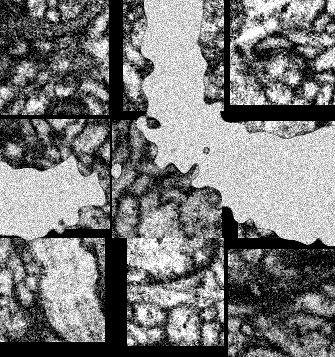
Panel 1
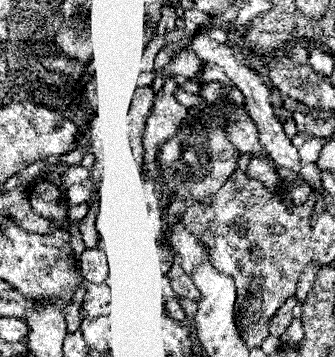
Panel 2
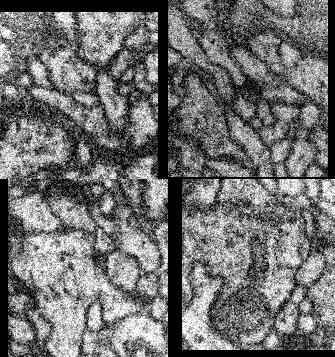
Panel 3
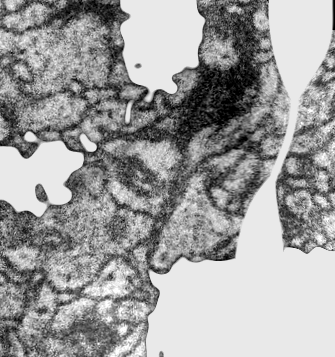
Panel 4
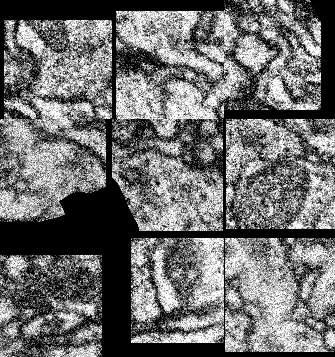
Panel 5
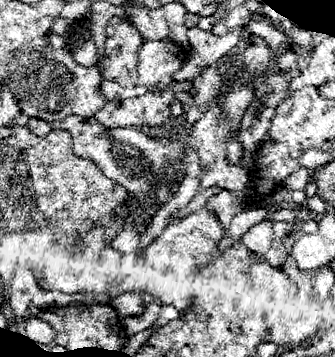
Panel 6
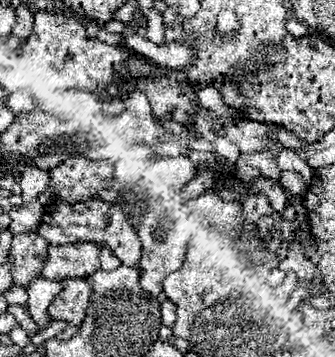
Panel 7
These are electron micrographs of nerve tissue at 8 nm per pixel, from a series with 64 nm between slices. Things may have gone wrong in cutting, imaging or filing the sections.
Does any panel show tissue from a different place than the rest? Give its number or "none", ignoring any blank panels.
none

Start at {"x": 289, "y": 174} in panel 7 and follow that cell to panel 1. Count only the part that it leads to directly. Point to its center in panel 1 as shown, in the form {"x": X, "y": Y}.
{"x": 93, "y": 136}

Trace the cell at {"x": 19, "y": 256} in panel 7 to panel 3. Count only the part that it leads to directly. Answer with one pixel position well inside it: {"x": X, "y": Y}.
{"x": 31, "y": 213}

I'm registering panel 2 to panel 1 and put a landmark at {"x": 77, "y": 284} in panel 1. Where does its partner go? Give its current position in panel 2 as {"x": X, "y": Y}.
{"x": 222, "y": 300}

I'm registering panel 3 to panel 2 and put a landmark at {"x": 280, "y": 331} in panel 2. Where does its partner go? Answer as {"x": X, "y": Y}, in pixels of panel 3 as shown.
{"x": 282, "y": 324}

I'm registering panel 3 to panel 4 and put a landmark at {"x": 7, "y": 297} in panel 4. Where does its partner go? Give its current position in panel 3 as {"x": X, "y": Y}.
{"x": 324, "y": 292}

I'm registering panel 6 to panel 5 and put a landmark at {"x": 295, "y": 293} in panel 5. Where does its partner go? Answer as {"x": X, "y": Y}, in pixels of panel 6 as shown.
{"x": 98, "y": 80}

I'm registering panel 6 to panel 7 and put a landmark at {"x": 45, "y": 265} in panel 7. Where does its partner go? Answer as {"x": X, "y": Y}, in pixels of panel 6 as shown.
{"x": 124, "y": 29}

